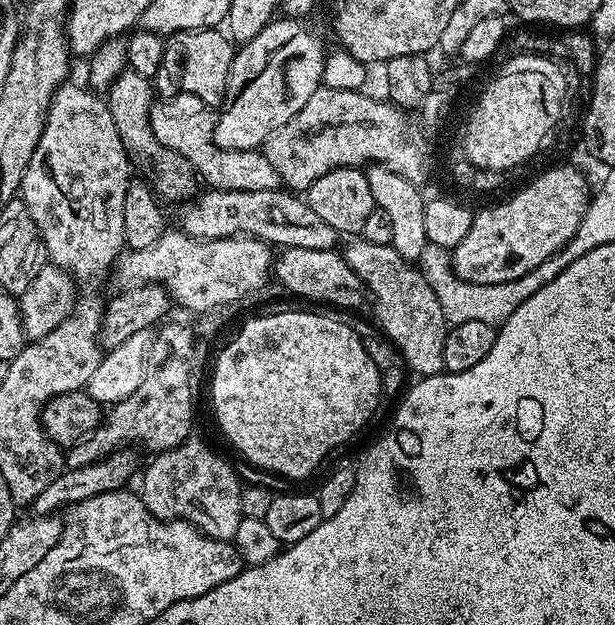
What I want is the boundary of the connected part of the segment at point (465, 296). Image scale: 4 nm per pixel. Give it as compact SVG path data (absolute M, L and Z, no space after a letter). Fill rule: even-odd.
M428 243L424 248L421 257L417 260L417 266L423 272L425 281L429 281L429 289L437 293L437 302L440 303L441 313L448 324L454 325L461 321L485 321L492 325L502 325L522 303L529 301L529 297L537 293L537 289L545 289L545 285L549 285L549 281L553 281L557 273L565 273L565 269L573 265L573 261L585 257L584 251L571 251L570 245L566 250L569 251L567 255L553 253L553 257L541 261L537 269L529 269L529 273L517 277L517 281L505 281L501 285L481 285L459 279L455 270L451 268L448 248L438 247L432 243Z

